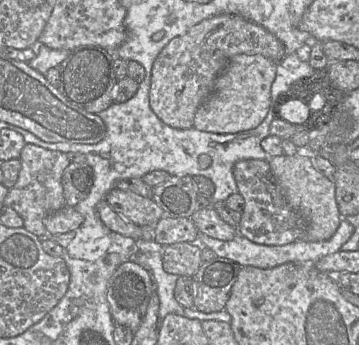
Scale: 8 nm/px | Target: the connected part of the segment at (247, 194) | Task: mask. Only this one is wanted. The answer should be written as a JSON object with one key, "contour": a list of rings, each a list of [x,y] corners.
{"contour":[[[246,159],[238,161],[233,174],[238,193],[244,198],[244,209],[238,225],[238,233],[250,241],[281,246],[303,240],[306,234],[306,221],[288,204],[271,172],[269,159]]]}

